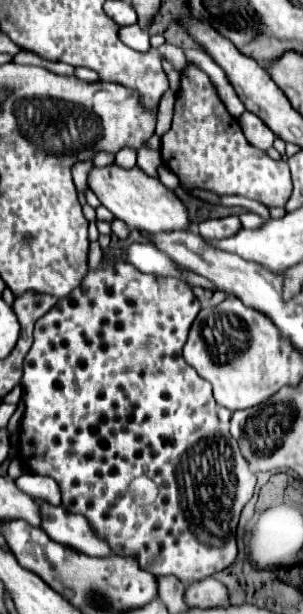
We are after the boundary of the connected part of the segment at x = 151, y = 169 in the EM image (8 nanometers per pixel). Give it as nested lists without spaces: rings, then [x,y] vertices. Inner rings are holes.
[[[144,142],[140,148],[138,148],[138,166],[142,170],[146,170],[148,176],[158,176],[156,174],[156,168],[162,164],[162,154],[160,150],[150,150],[148,144]]]

